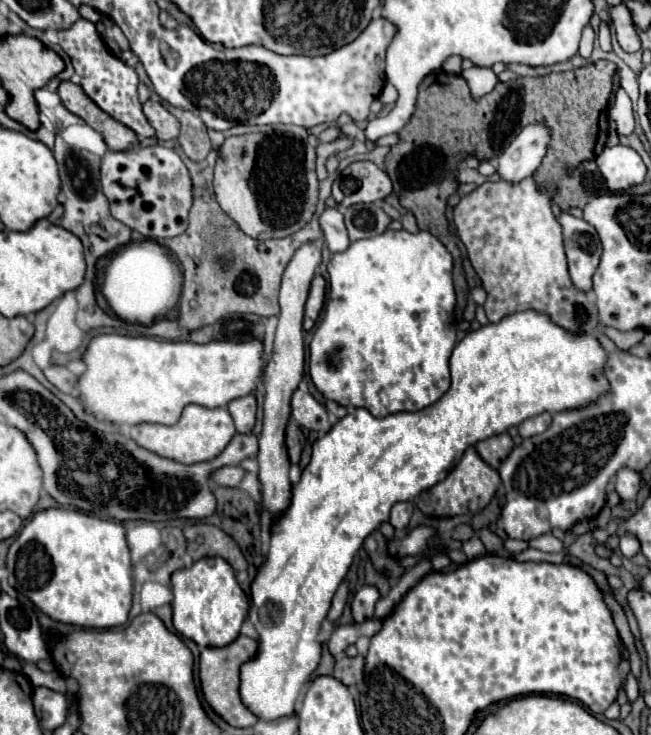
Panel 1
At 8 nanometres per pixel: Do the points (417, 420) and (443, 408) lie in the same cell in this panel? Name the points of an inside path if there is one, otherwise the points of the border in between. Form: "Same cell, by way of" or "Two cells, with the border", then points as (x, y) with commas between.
Same cell, by way of (416, 418)

